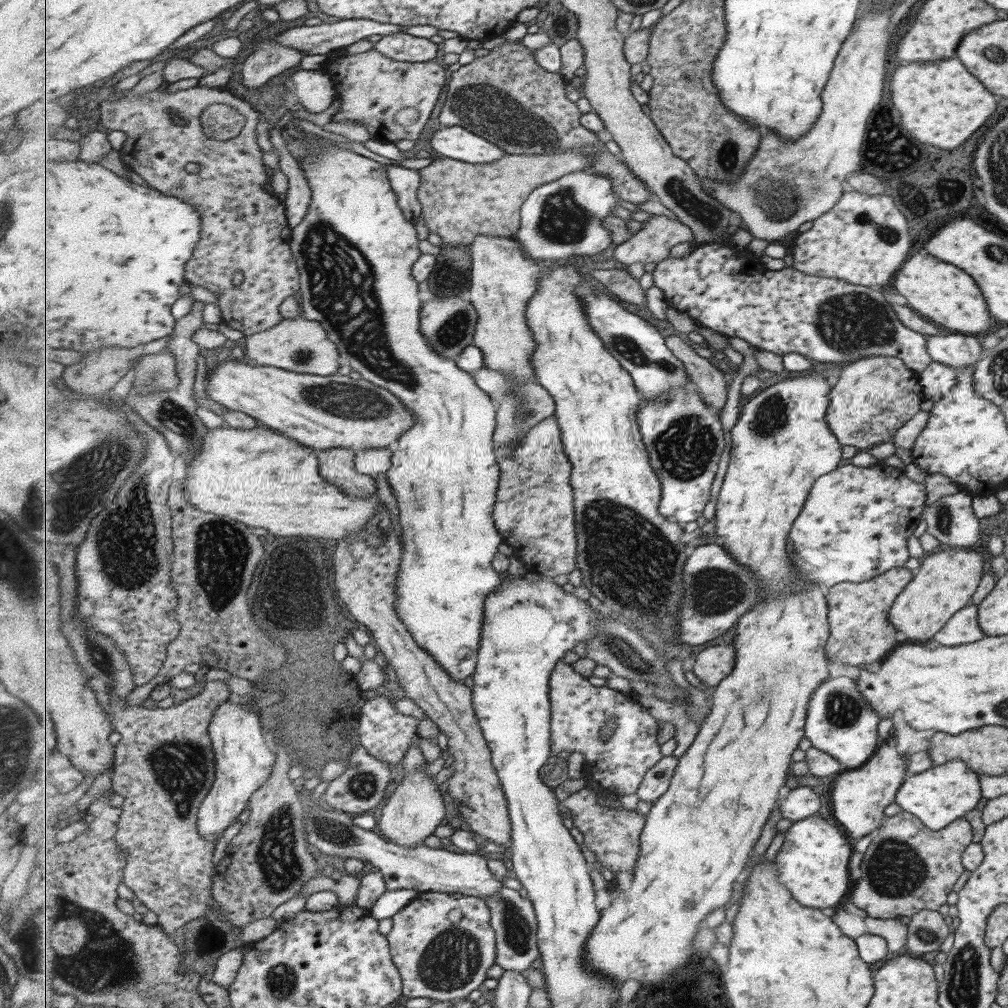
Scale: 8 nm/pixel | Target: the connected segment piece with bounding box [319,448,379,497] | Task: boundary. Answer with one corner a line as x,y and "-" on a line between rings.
339,448
321,451
319,452
320,473
323,474
323,478
327,479
329,483
339,487
341,491
345,491
347,494
355,497
373,495
377,492
379,482
375,484
371,481
371,478
360,474
356,469
356,458
357,452
353,449

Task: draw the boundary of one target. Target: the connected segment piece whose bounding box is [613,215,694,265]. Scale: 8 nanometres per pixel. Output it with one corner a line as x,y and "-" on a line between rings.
652,216
643,222
642,229
639,229
630,239
617,245
613,250
613,258
626,265
637,264
638,262
663,262
669,258
669,252
673,246
683,242
693,243
693,231
679,220
671,220
669,216

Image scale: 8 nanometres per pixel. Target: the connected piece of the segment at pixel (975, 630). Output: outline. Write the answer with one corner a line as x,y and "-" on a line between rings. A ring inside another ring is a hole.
969,603
933,634
932,639
941,646
957,646
981,640
984,636
977,622
976,605

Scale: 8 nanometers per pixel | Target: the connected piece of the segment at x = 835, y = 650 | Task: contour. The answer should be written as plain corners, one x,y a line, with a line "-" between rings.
890,568
865,582
840,582
828,587
827,606
831,606
831,638
827,637
827,658
847,666
859,666
883,660
895,646
895,628
889,624
889,606
913,571

